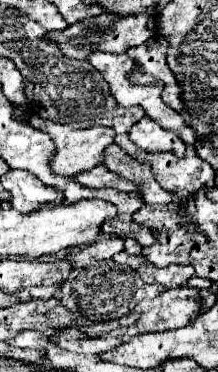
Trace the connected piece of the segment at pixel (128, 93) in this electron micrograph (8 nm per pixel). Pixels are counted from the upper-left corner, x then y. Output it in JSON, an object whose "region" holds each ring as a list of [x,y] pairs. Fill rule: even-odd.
{"region":[[[98,52],[98,54],[90,54],[88,62],[90,62],[90,64],[104,76],[104,80],[110,84],[110,92],[114,94],[114,98],[116,98],[116,102],[118,102],[120,106],[124,106],[124,108],[142,106],[144,112],[146,112],[146,116],[152,118],[158,126],[162,126],[164,130],[176,132],[184,144],[188,144],[188,146],[194,144],[194,140],[196,140],[196,138],[194,138],[194,130],[184,124],[182,116],[180,116],[176,110],[172,110],[170,106],[166,106],[166,104],[162,102],[162,98],[160,98],[160,92],[162,92],[160,82],[152,82],[152,84],[132,84],[132,82],[130,82],[130,74],[132,74],[134,68],[138,66],[138,62],[134,62],[134,58],[130,58],[130,56],[126,56],[126,54],[114,56],[114,54]]]}

